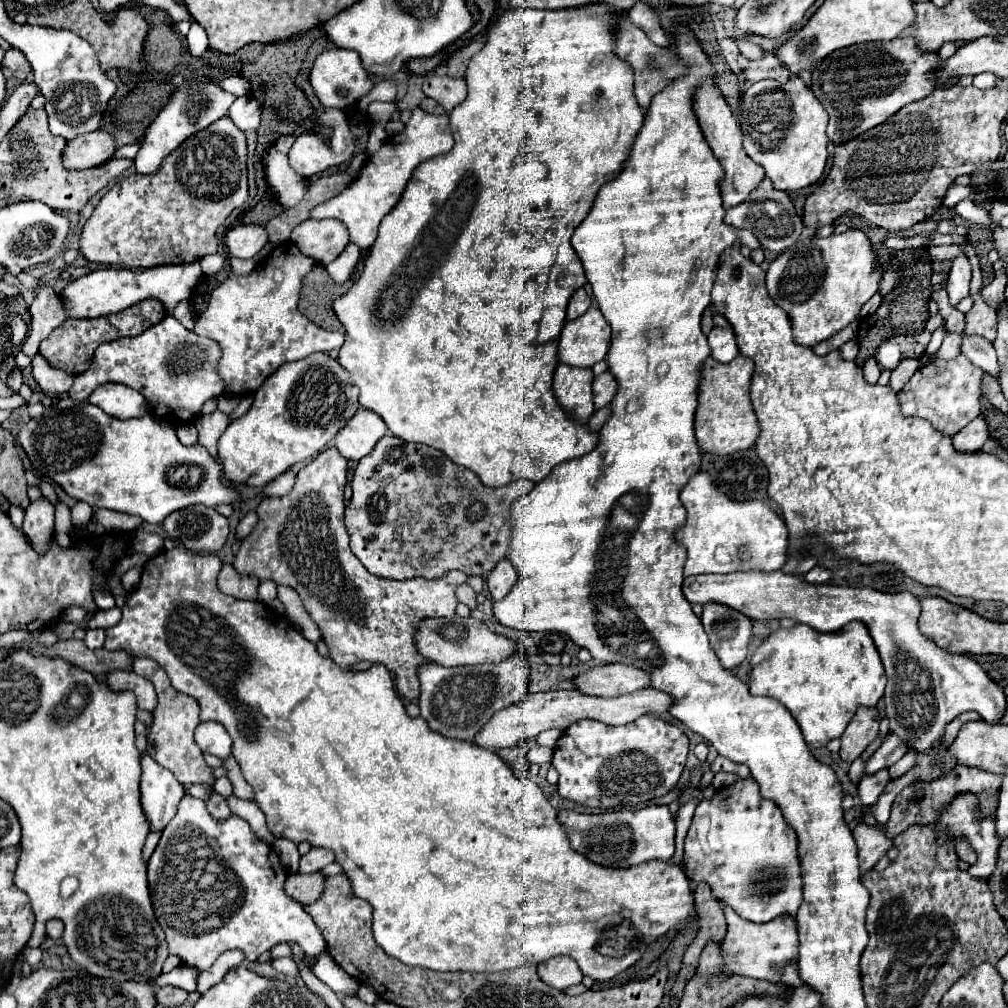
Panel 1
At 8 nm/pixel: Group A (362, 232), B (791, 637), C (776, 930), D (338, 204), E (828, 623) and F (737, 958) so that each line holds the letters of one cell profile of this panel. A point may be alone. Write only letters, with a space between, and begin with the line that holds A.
A D
B
C F
E

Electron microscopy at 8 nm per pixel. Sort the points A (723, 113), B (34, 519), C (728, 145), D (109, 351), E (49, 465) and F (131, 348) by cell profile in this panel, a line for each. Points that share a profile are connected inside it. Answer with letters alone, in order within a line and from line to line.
A C
B
D F
E

